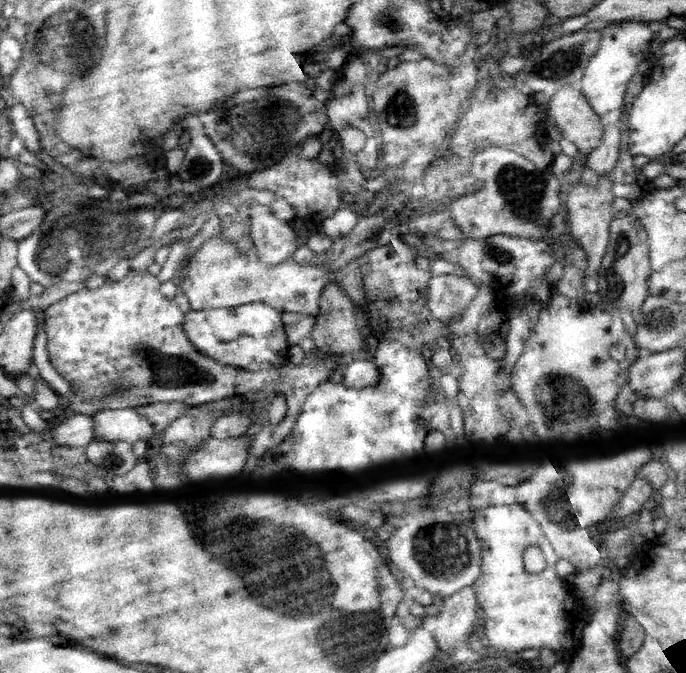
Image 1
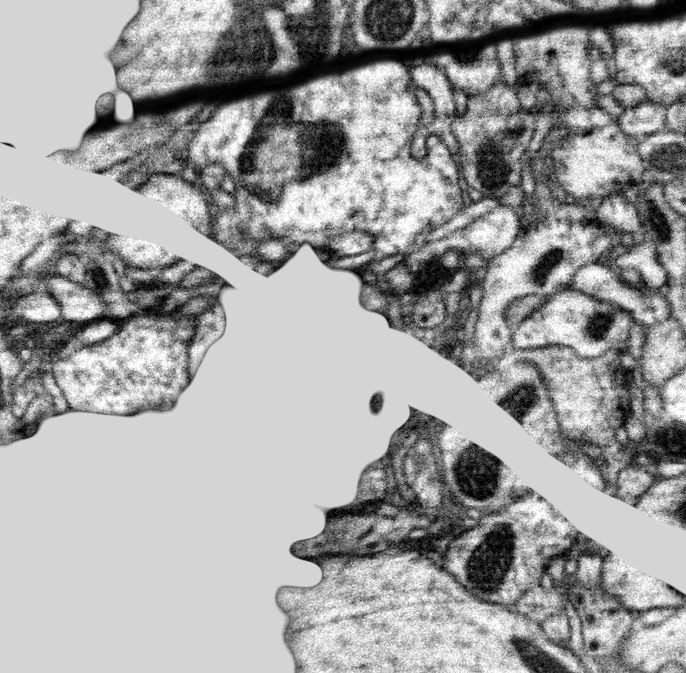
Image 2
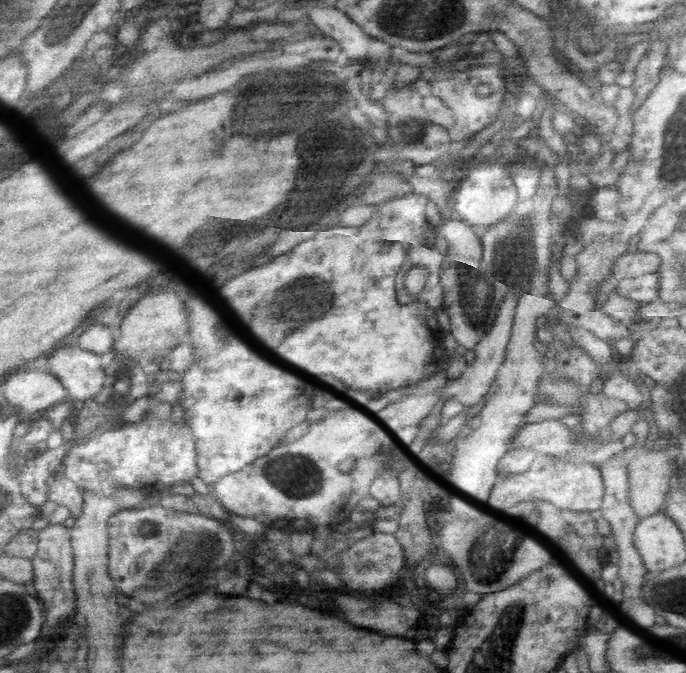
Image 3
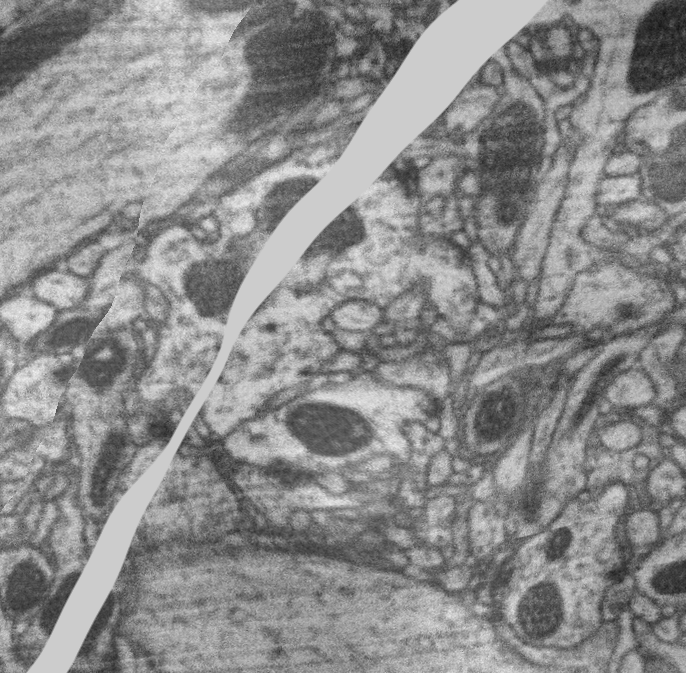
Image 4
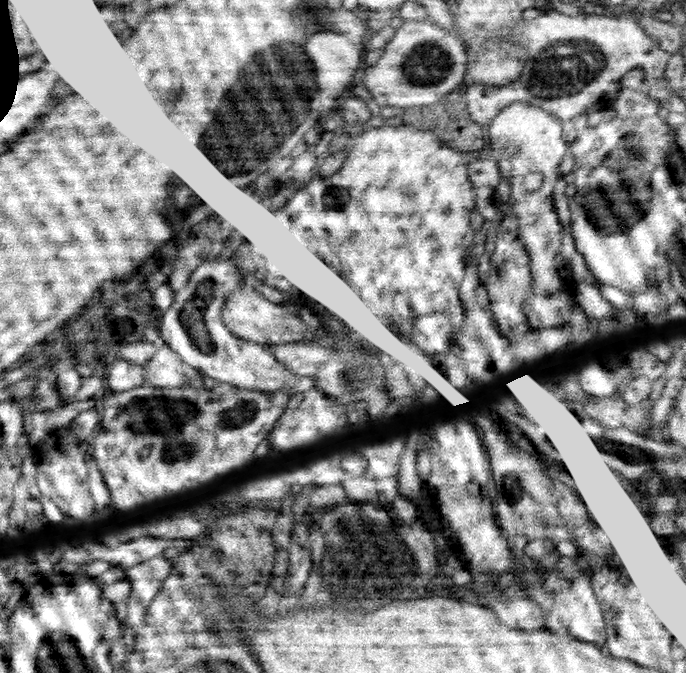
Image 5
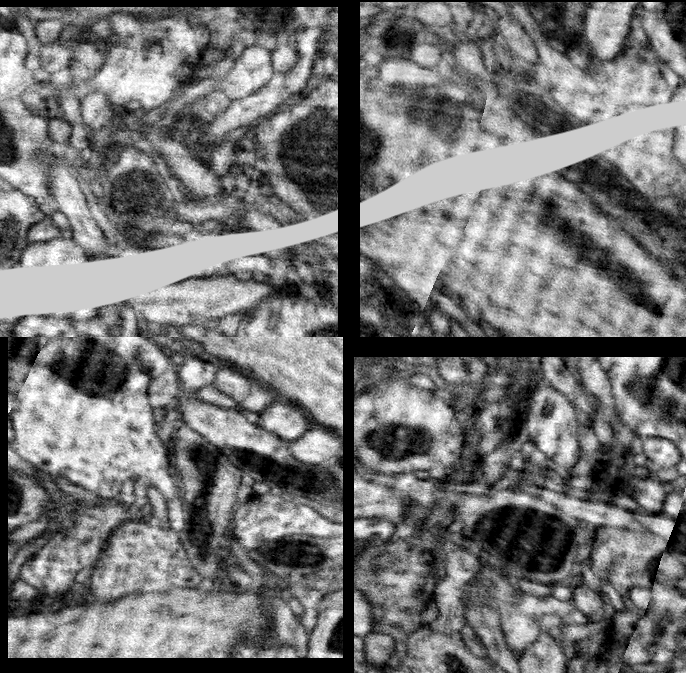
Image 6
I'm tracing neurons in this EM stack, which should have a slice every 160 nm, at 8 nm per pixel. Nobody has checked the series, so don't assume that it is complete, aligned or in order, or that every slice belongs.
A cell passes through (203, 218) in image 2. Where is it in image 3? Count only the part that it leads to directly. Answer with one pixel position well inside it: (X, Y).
(154, 326)

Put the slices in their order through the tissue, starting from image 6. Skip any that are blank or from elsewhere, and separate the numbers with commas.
6, 4, 3, 2, 1, 5

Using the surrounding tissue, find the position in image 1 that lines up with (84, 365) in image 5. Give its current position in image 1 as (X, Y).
(58, 446)

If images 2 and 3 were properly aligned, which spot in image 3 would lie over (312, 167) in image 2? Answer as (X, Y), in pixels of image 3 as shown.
(291, 322)

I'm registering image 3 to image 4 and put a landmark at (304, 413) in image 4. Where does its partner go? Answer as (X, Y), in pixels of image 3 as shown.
(287, 461)

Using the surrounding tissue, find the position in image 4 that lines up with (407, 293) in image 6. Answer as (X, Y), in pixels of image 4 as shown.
(239, 158)

